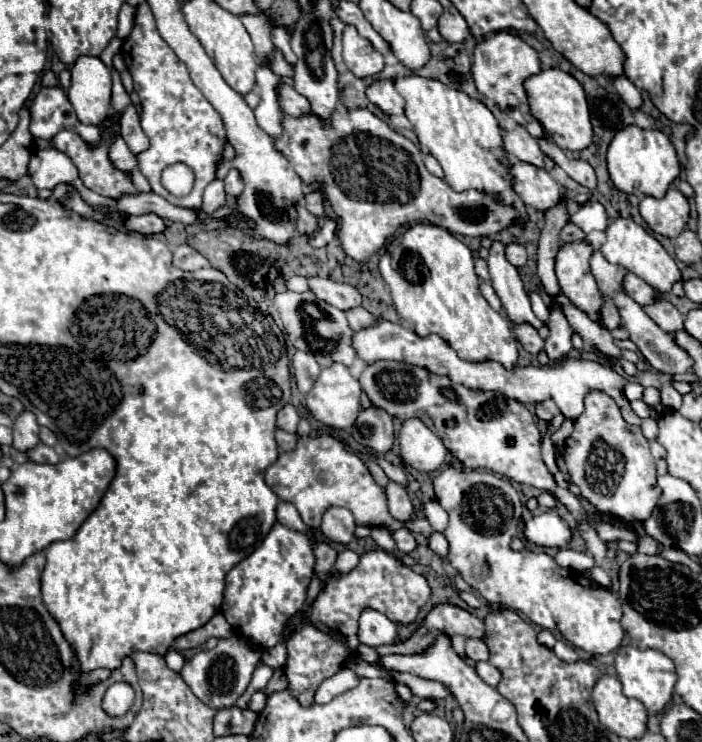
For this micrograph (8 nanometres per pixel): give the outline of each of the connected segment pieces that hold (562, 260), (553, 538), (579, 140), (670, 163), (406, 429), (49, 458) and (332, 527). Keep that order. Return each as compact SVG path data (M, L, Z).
M588 242L582 244L564 244L558 252L556 260L556 276L562 288L562 294L568 296L568 300L588 314L592 320L602 324L602 296L598 290L598 284L594 276L590 276L590 256L592 246Z
M548 510L524 524L524 538L542 548L566 548L572 542L572 532L554 510Z
M550 68L540 74L530 76L524 82L524 90L528 96L532 116L542 124L544 132L548 134L548 138L554 144L558 144L560 148L570 150L570 152L584 150L592 144L592 124L590 124L586 94L576 78L572 78L570 74L566 74L558 68Z
M626 126L612 138L606 150L606 164L616 190L634 196L662 198L680 174L680 162L670 138L658 130L642 130L638 126Z
M420 418L404 420L398 434L398 446L402 460L418 472L438 470L448 452L442 440Z
M42 442L36 444L32 450L28 450L26 454L32 462L38 462L38 464L58 464L58 460L60 460L60 456L54 452L54 448L46 446Z
M328 508L320 524L320 532L326 540L338 544L348 544L354 538L354 528L354 516L346 508Z

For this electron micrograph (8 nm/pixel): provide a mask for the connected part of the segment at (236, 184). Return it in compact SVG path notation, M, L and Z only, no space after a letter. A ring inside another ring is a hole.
M230 170L224 178L224 186L226 186L226 194L232 194L232 196L240 196L242 190L244 190L244 182L240 178L240 172L238 170Z

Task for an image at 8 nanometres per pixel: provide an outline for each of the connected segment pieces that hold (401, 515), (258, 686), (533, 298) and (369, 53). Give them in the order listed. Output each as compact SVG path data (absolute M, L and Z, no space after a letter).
M388 482L384 488L384 494L388 498L388 510L396 520L410 520L412 518L412 502L408 496L408 488L398 482Z
M258 664L258 666L256 666L256 670L254 670L254 674L252 674L252 680L250 680L248 688L244 690L244 694L246 694L246 704L248 704L250 696L252 696L256 690L264 690L264 688L266 688L268 680L272 678L272 674L274 674L274 670L272 670L270 666L266 666L266 664Z
M528 292L528 298L530 298L530 304L532 304L532 312L534 312L542 322L546 322L550 310L548 310L548 306L544 304L544 300L540 298L540 294L538 294L538 292Z
M346 26L344 36L344 64L356 78L368 78L376 76L384 68L384 58L382 54L362 36L358 36L356 28Z

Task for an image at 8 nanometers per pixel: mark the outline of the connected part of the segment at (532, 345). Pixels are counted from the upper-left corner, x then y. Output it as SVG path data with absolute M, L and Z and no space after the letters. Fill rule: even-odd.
M512 324L514 334L518 338L518 342L524 346L524 350L528 350L530 354L538 354L544 348L544 340L538 336L538 332L530 326L530 324Z

